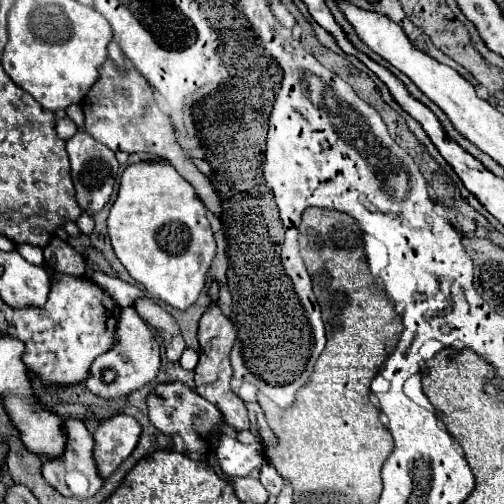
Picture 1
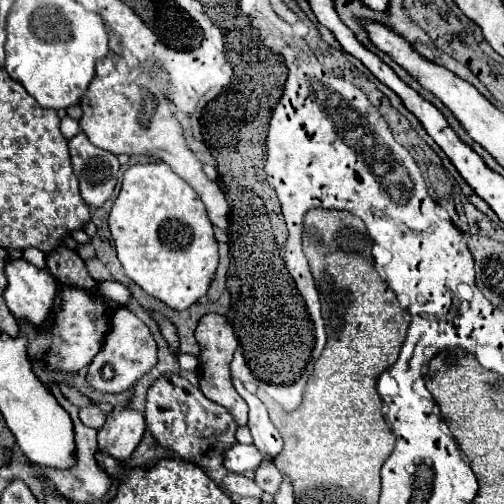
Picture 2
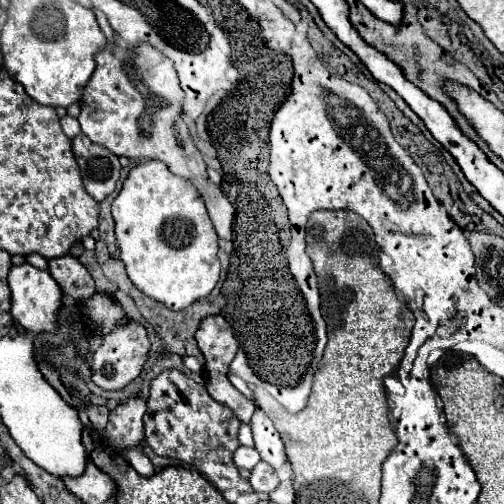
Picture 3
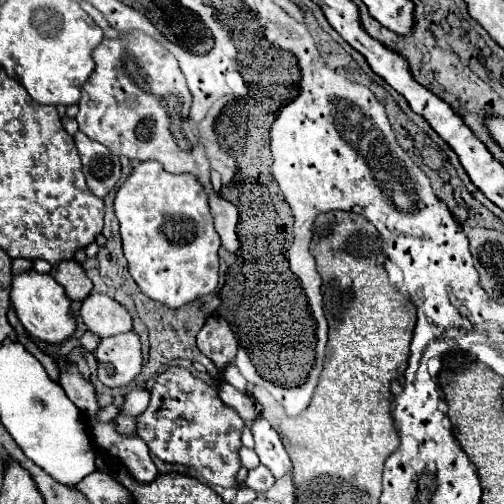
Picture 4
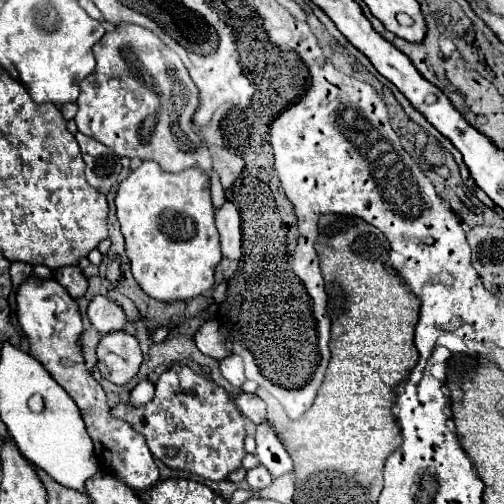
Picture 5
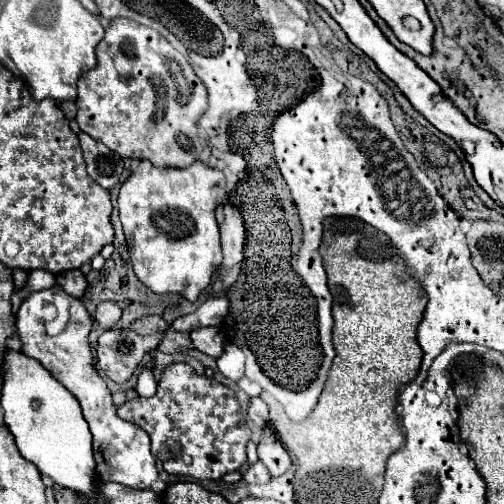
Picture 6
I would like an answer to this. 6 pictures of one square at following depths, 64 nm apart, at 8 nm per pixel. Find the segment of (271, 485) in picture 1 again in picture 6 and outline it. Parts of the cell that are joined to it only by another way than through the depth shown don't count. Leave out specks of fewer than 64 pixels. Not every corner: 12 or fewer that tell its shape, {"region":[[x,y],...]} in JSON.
{"region":[[258,460],[244,472],[246,484],[268,484],[270,472]]}

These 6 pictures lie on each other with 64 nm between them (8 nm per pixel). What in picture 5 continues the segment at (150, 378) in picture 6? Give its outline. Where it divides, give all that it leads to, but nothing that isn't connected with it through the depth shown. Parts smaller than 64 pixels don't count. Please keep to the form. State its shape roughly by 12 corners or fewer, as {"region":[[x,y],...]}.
{"region":[[142,378],[130,392],[130,404],[142,406],[154,398],[154,382]]}

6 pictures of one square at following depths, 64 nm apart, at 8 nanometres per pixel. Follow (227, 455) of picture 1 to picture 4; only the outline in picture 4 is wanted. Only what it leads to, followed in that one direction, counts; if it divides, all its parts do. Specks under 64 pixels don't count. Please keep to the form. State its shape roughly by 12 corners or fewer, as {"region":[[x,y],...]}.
{"region":[[240,450],[242,466],[252,470],[260,464],[256,452]]}

